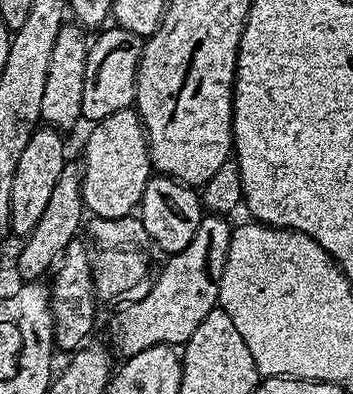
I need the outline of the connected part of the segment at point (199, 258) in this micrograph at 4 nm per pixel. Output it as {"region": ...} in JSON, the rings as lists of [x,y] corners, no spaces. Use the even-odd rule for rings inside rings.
{"region":[[[202,215],[199,230],[195,230],[195,238],[191,238],[191,242],[187,242],[187,246],[183,250],[172,253],[166,259],[169,261],[162,266],[161,273],[157,272],[152,277],[150,292],[147,296],[116,309],[118,312],[114,314],[113,321],[109,324],[110,341],[108,340],[108,343],[118,357],[121,355],[121,358],[128,358],[147,350],[151,346],[159,346],[160,344],[184,346],[191,338],[191,334],[195,334],[199,322],[203,322],[203,318],[207,318],[207,314],[211,314],[211,310],[218,307],[217,295],[219,294],[219,286],[227,262],[227,250],[231,246],[231,234],[233,233],[233,228],[231,224],[228,224],[229,222],[224,216]]]}

